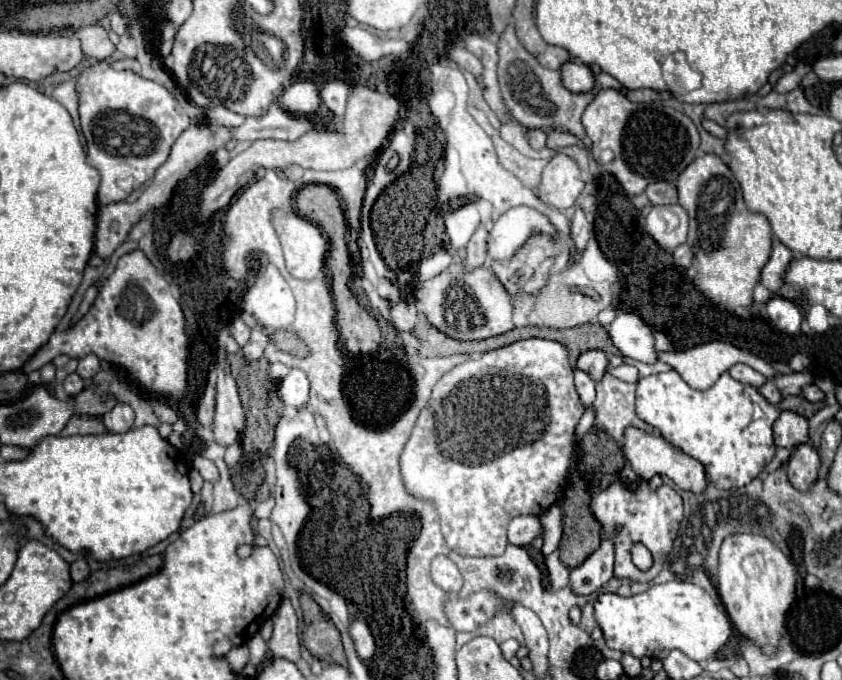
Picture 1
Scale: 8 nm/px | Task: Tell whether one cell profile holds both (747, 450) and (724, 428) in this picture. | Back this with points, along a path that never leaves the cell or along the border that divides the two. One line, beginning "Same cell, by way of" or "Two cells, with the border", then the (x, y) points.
Same cell, by way of (739, 443)

